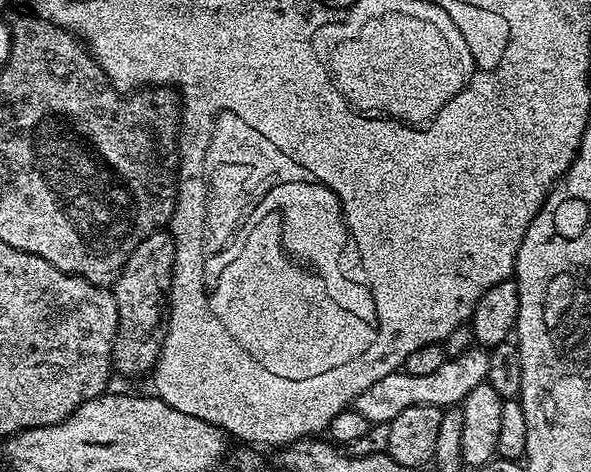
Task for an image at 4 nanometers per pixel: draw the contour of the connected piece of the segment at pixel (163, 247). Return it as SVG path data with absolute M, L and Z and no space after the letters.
M171 233L146 236L146 240L134 248L111 287L118 304L118 328L112 345L112 365L117 375L136 378L139 374L147 375L155 367L164 342L164 309L172 284L175 251Z

